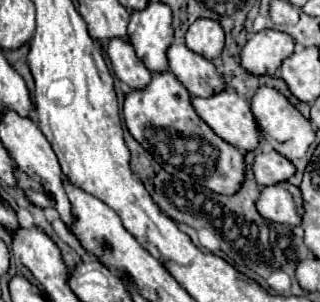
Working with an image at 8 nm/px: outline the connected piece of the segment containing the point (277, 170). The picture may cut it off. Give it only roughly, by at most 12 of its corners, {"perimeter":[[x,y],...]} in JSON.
{"perimeter":[[257,152],[253,178],[259,186],[289,180],[295,166],[279,152]]}

